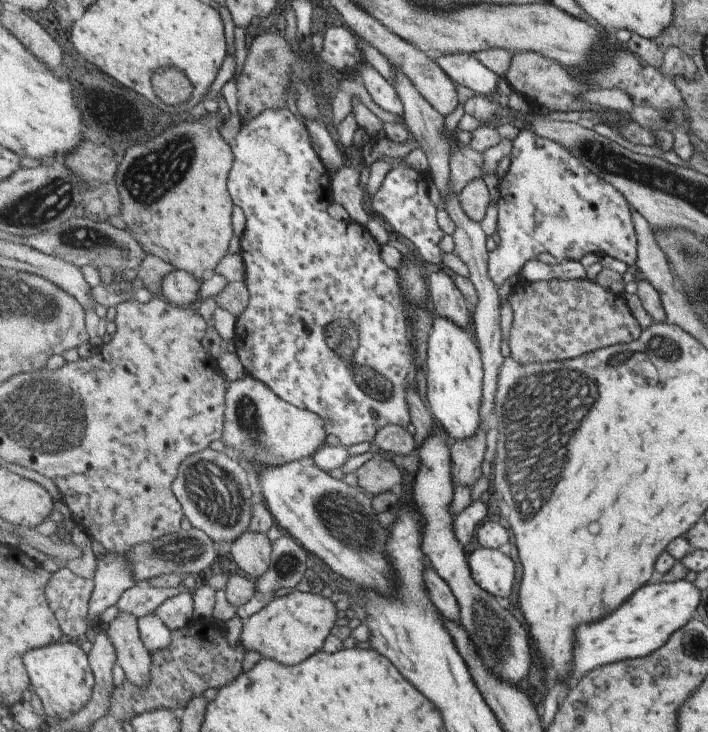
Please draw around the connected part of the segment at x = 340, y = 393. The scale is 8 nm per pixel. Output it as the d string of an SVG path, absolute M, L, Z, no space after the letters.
M285 108L285 110L267 110L263 111L263 114L259 114L255 120L251 122L244 122L241 126L241 130L237 136L230 141L231 148L234 149L235 164L233 170L231 170L230 180L228 183L231 188L230 193L234 198L234 204L240 206L245 210L247 216L247 226L245 227L245 234L241 238L241 253L245 260L245 266L247 266L246 284L251 294L251 304L245 312L235 320L235 338L232 340L232 345L236 345L236 354L244 367L245 372L248 375L255 376L255 380L261 380L264 384L267 384L271 390L275 390L277 396L282 397L283 400L290 401L291 404L298 405L299 408L311 410L327 420L327 434L337 436L341 439L341 442L346 447L353 446L353 444L359 444L359 442L370 442L373 444L378 432L385 428L387 425L395 424L399 426L409 426L412 423L410 403L407 400L407 386L415 388L419 391L419 383L417 382L417 372L419 372L419 366L415 364L415 348L413 348L413 326L411 326L411 310L409 310L409 300L405 296L405 292L402 289L402 280L399 276L398 269L389 268L383 258L381 258L381 245L373 238L373 234L367 231L364 225L357 221L347 222L346 220L337 220L329 214L329 208L333 202L335 196L335 188L332 185L332 172L327 171L327 164L322 161L320 154L317 154L315 147L313 146L313 139L311 138L309 129L291 112Z

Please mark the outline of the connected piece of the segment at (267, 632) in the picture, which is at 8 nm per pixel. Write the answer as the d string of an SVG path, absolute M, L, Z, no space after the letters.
M293 590L269 604L249 620L243 622L240 640L248 650L255 650L262 658L273 658L283 664L301 664L316 652L323 650L337 618L335 603L329 597Z

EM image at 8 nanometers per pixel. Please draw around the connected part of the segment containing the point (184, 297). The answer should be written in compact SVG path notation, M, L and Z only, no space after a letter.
M176 269L175 271L170 272L165 276L161 283L161 290L163 296L171 303L175 305L181 306L194 306L196 307L199 303L199 298L197 294L199 294L199 288L201 288L201 280L197 280L193 274L189 274L189 272L185 270Z

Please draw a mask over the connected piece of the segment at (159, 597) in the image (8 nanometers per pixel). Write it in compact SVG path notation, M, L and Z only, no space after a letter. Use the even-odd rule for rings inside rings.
M145 583L138 584L133 588L129 588L121 596L116 608L119 612L129 612L129 614L135 614L138 618L156 614L158 608L166 600L179 596L184 590L183 586L155 588Z

